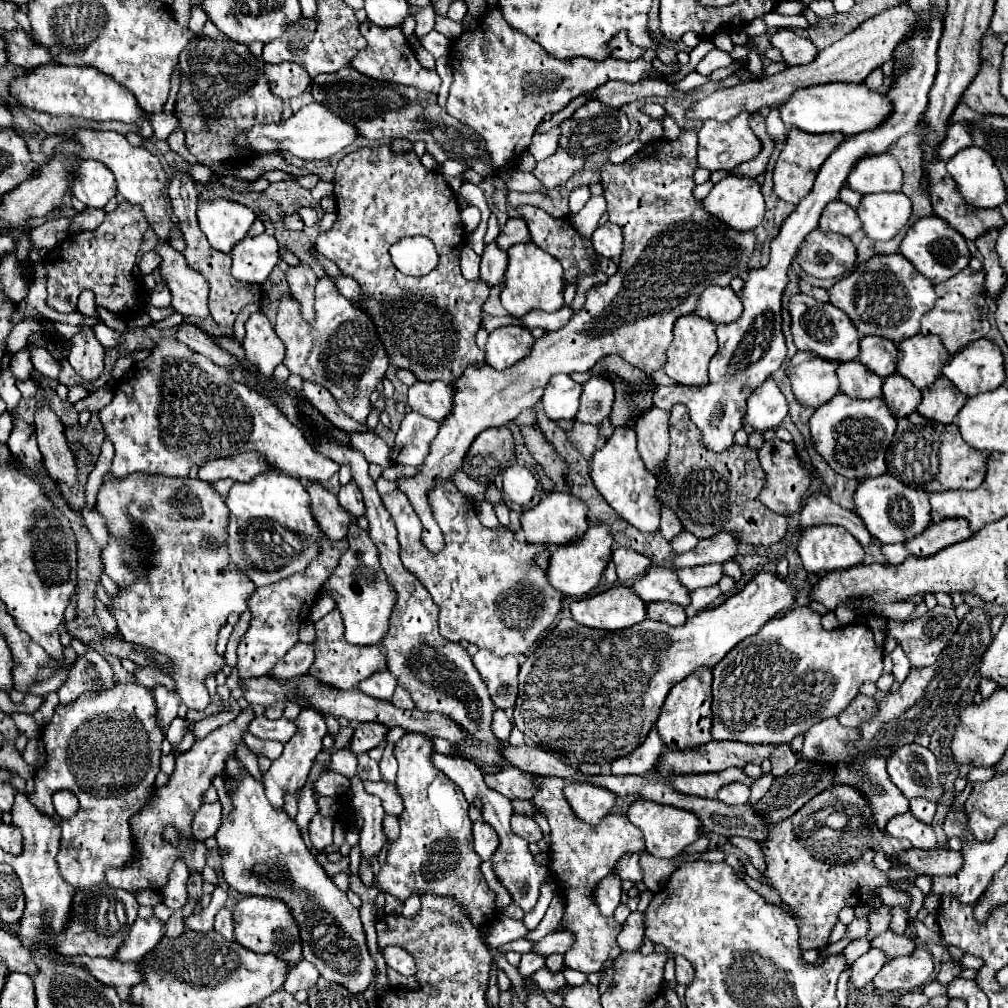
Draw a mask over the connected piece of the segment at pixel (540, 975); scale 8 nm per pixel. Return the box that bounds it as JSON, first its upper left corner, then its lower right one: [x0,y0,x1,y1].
[530,966,566,992]

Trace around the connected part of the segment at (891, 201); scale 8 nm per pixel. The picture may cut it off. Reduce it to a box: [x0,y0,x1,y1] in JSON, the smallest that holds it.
[856,192,912,240]

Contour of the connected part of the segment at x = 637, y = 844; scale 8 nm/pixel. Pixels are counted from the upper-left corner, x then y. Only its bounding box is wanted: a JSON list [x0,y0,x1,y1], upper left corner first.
[530,776,644,974]

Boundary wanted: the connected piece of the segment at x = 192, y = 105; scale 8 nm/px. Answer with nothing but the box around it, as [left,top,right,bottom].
[174,20,282,166]

